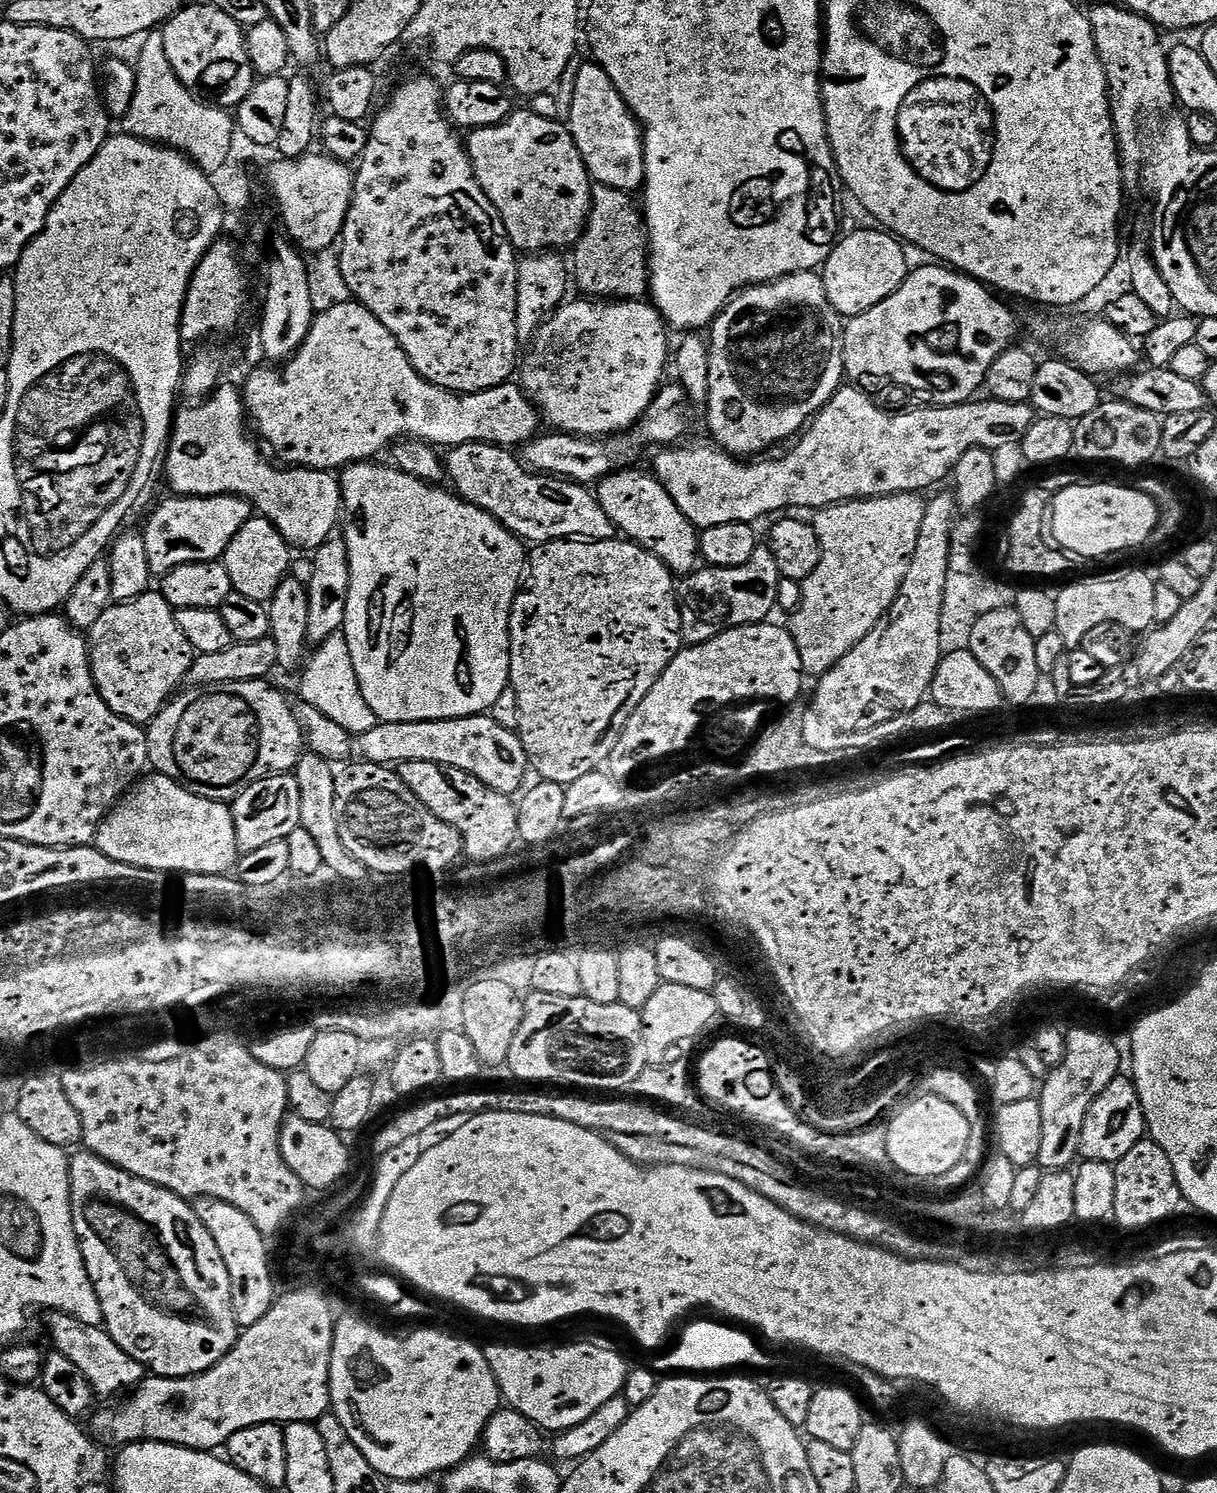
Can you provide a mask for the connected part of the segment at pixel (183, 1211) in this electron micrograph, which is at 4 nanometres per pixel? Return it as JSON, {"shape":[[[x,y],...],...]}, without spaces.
{"shape":[[[87,1150],[77,1151],[71,1157],[68,1169],[70,1170],[70,1186],[72,1187],[72,1217],[74,1230],[80,1240],[82,1258],[86,1262],[86,1270],[90,1274],[90,1282],[100,1299],[102,1314],[104,1315],[103,1327],[118,1342],[118,1346],[130,1358],[134,1358],[145,1369],[151,1370],[157,1376],[196,1376],[199,1372],[210,1370],[223,1356],[230,1354],[242,1331],[240,1323],[236,1320],[234,1306],[232,1305],[232,1287],[230,1274],[226,1270],[226,1262],[222,1262],[222,1254],[218,1254],[218,1246],[214,1246],[214,1238],[206,1226],[198,1218],[195,1207],[182,1196],[175,1196],[170,1190],[154,1186],[137,1176],[131,1176],[126,1170],[98,1158]]]}

